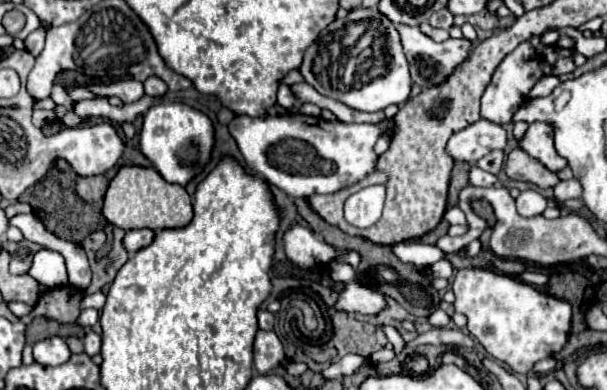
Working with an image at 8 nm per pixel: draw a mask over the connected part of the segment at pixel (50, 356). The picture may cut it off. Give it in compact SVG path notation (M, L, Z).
M50 337L50 339L38 341L32 353L34 353L34 361L40 365L62 365L72 355L66 343L62 345L62 337Z

